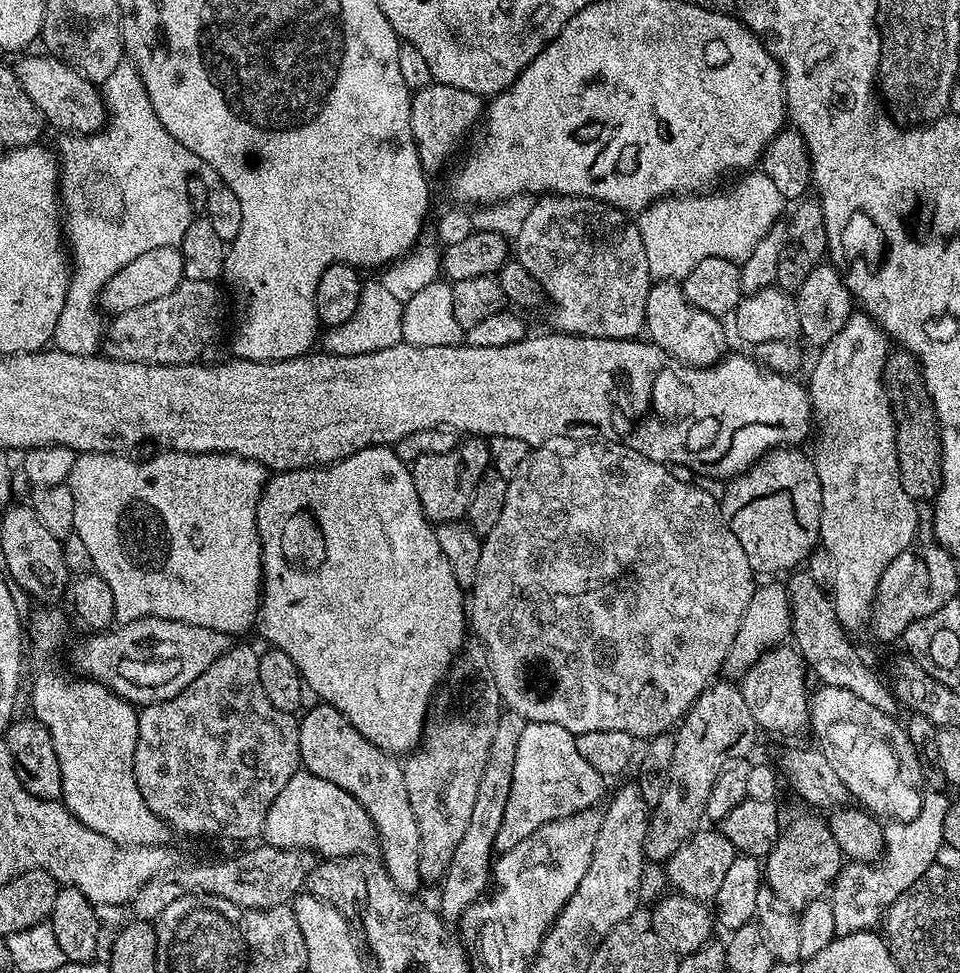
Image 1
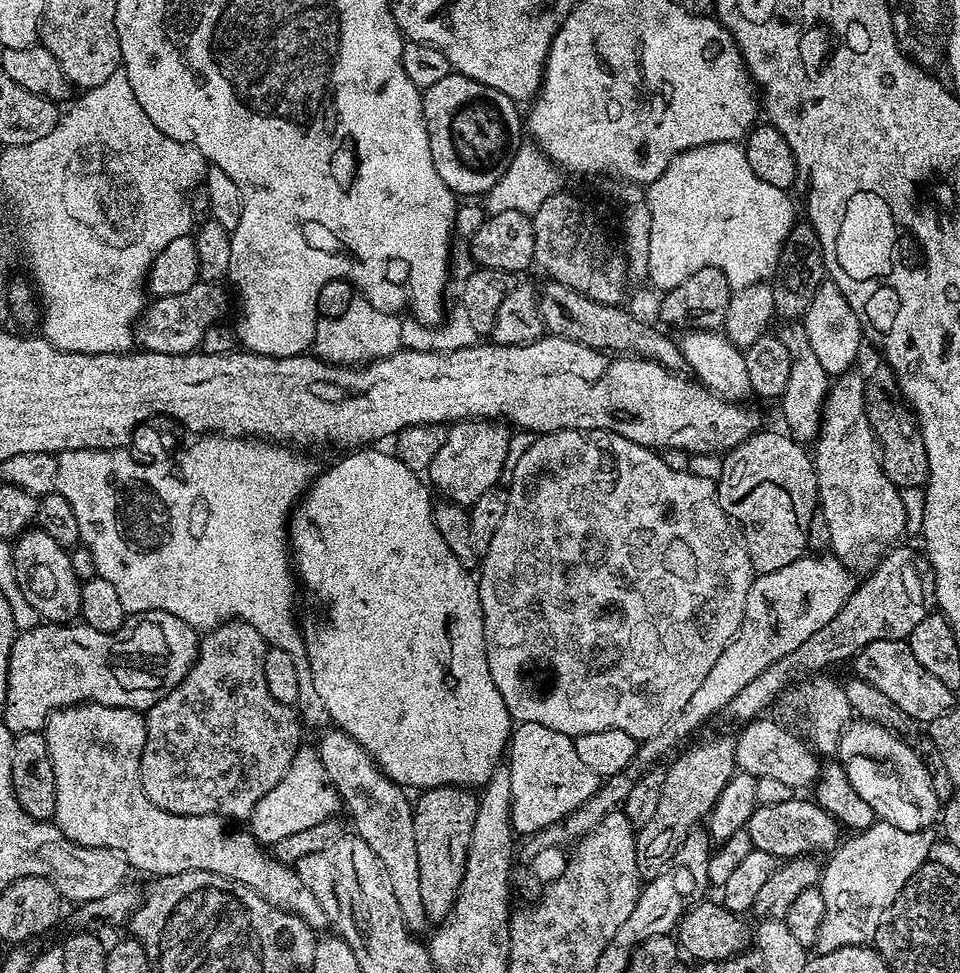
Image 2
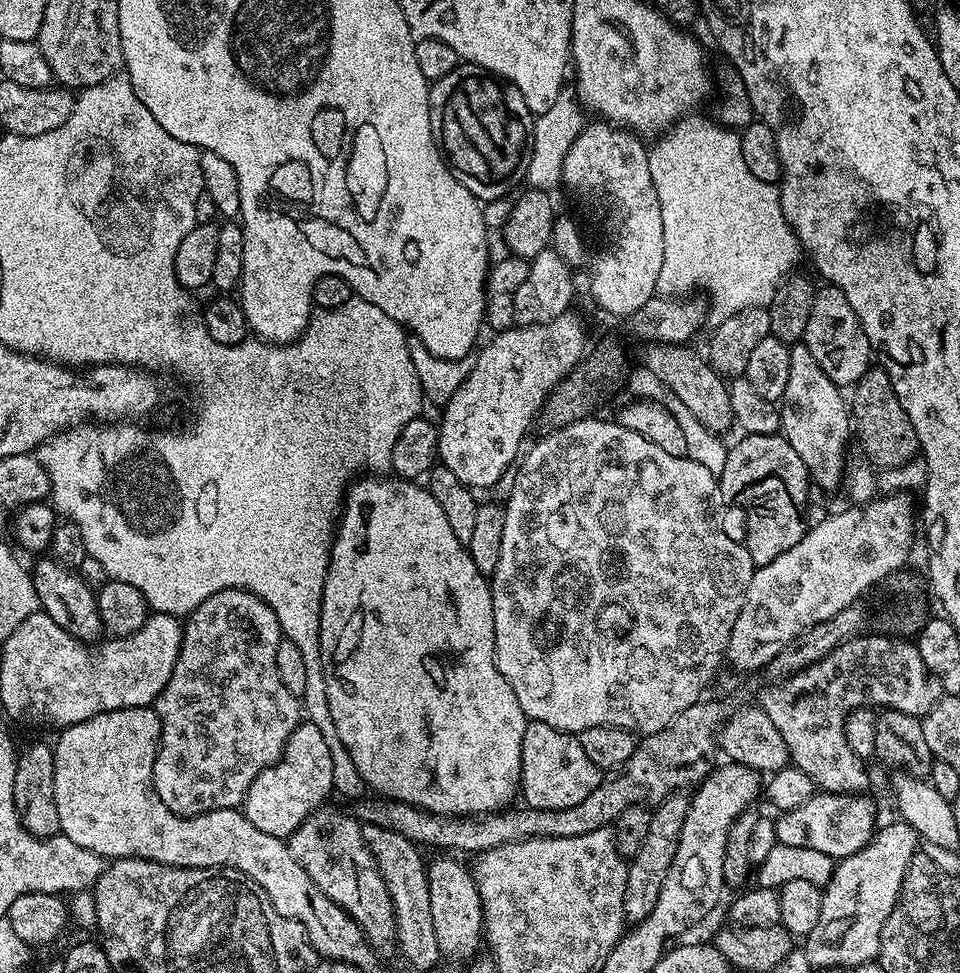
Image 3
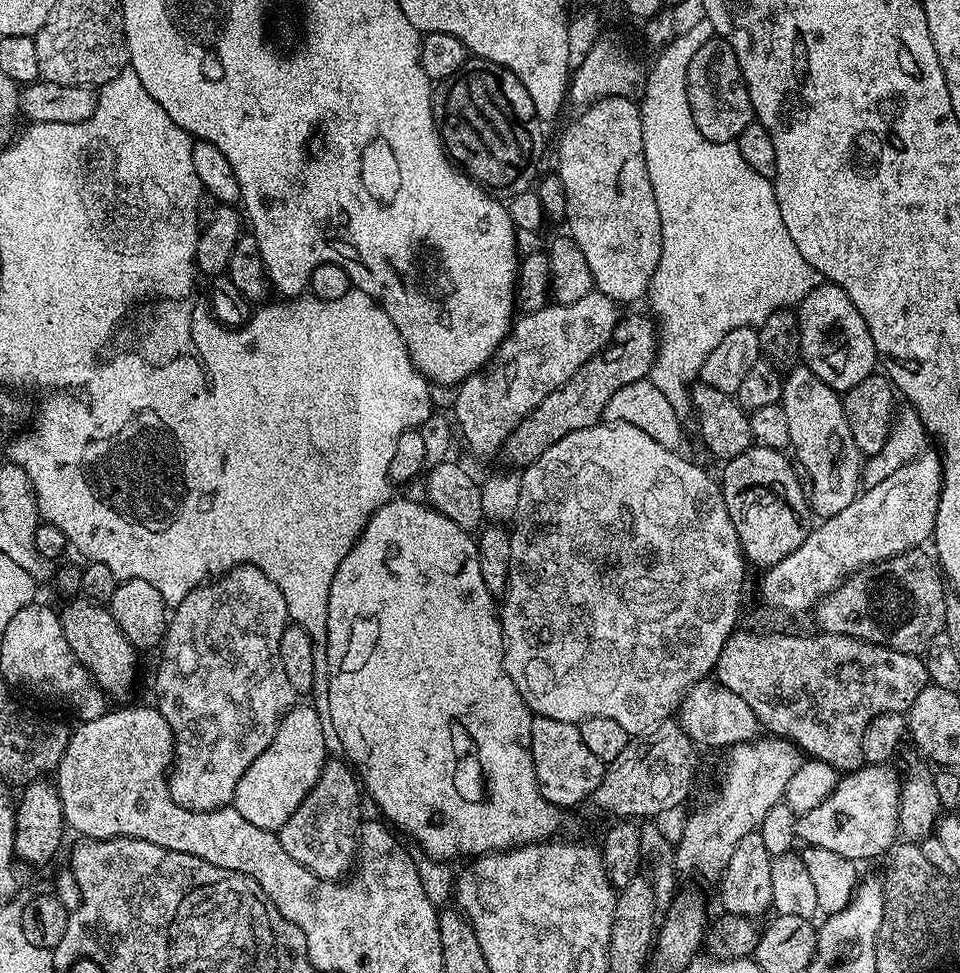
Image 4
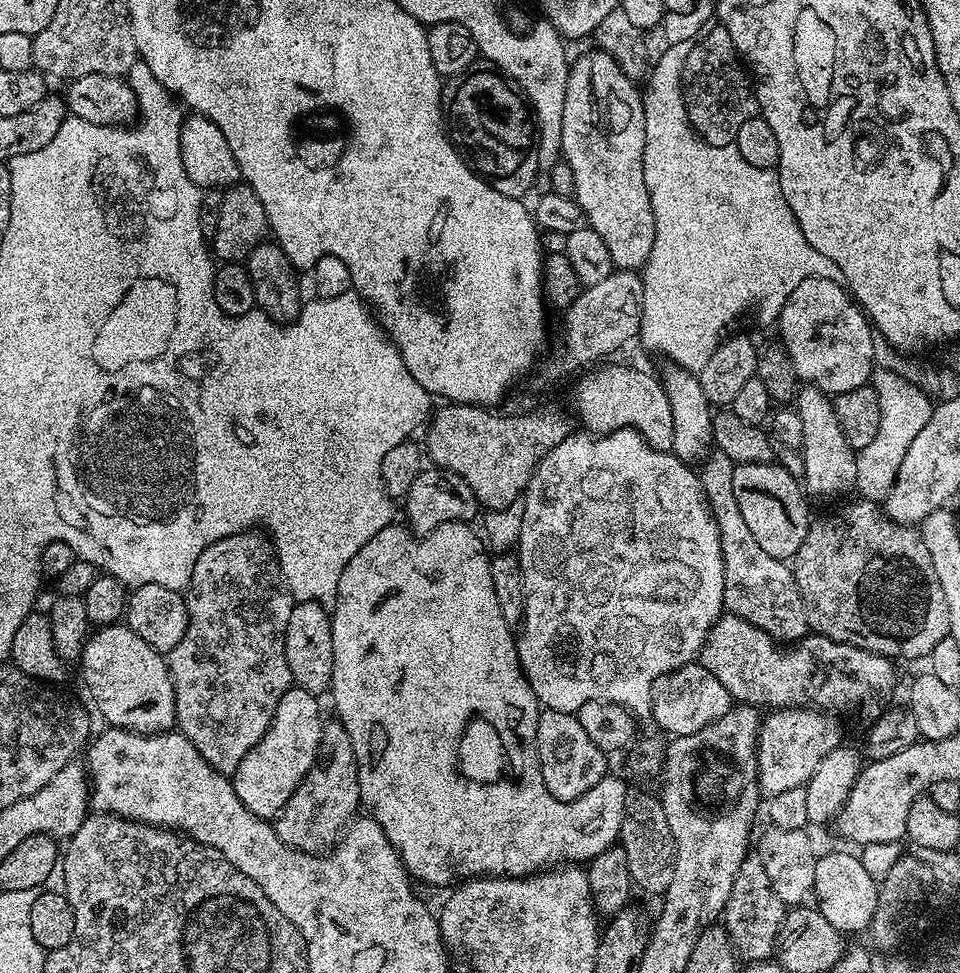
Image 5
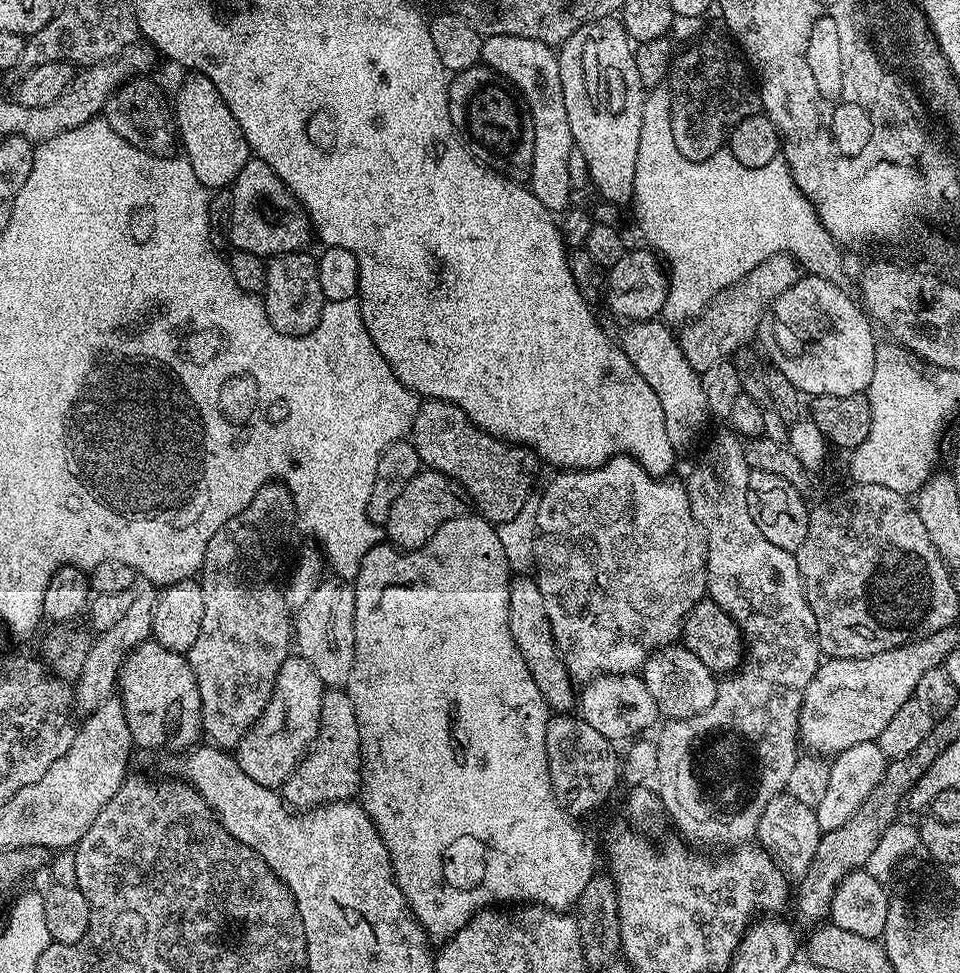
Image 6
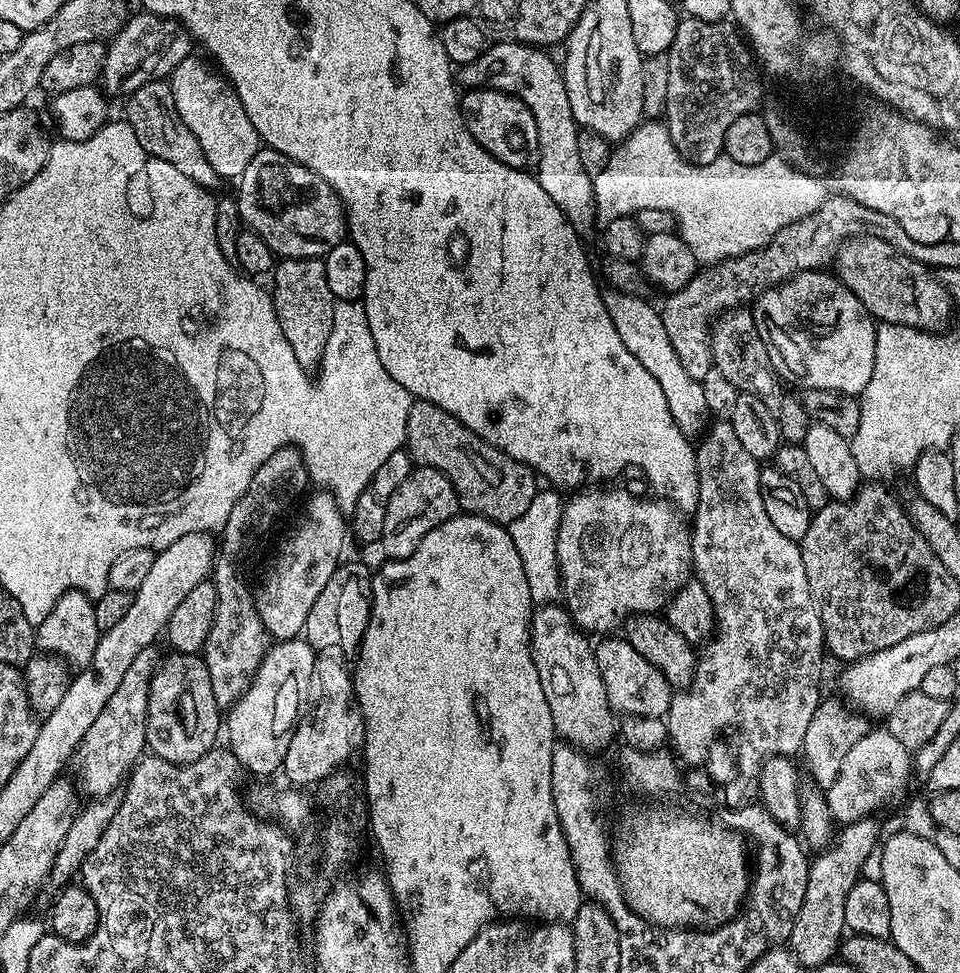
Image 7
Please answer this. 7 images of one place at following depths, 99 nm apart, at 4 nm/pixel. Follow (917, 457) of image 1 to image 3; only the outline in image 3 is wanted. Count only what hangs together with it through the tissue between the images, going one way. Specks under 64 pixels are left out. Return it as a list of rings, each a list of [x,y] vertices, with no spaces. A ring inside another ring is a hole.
[[[872,366],[851,389],[850,413],[854,421],[854,436],[860,439],[860,448],[864,451],[863,459],[873,469],[887,470],[900,468],[917,459],[920,452],[918,434],[914,434],[914,426],[910,426],[910,418],[906,418],[906,410],[902,410],[902,402],[898,402],[898,394],[894,394],[892,377],[883,367]]]

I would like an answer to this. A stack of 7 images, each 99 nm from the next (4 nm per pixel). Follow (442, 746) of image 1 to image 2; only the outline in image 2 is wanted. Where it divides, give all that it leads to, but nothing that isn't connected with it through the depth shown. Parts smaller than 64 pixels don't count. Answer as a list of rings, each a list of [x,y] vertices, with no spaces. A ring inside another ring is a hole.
[[[459,786],[426,788],[417,796],[420,797],[415,797],[412,821],[414,846],[418,850],[418,887],[422,910],[426,910],[429,921],[443,922],[452,915],[452,907],[466,874],[468,843],[474,830],[478,796],[475,791]]]

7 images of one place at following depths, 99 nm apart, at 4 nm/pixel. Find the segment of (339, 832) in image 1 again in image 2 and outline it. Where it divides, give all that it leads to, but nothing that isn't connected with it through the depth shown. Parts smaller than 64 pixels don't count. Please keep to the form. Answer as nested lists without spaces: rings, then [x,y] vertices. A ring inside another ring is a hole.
[[[301,746],[294,754],[294,762],[290,762],[290,770],[282,774],[278,786],[274,786],[274,790],[270,790],[270,794],[266,794],[258,806],[254,806],[250,831],[259,844],[273,846],[287,835],[310,830],[312,826],[335,817],[341,808],[340,796],[325,777],[319,751],[315,747]]]

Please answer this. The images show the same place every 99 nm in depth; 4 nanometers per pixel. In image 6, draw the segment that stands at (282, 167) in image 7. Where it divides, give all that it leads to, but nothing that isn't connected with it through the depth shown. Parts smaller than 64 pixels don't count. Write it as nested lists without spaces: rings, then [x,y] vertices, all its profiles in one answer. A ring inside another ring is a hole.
[[[250,158],[246,162],[246,166],[242,166],[238,178],[232,181],[230,187],[232,189],[232,213],[228,219],[226,236],[230,244],[232,240],[231,247],[233,249],[250,251],[254,255],[271,258],[280,256],[283,252],[298,252],[305,247],[304,243],[307,242],[308,236],[310,240],[310,217],[300,207],[300,201],[276,177],[274,170],[270,170],[270,166],[266,166],[266,162]]]

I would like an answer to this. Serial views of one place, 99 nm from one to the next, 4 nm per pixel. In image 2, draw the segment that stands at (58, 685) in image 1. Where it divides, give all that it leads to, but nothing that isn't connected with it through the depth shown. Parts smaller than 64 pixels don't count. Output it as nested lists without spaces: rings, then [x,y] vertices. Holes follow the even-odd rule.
[[[89,703],[75,704],[69,708],[57,708],[56,711],[49,716],[48,723],[44,725],[42,731],[48,743],[50,758],[54,766],[54,786],[56,787],[56,815],[54,817],[54,823],[56,827],[62,830],[62,834],[66,834],[66,838],[70,838],[75,844],[81,844],[87,848],[113,848],[115,852],[121,852],[124,857],[126,857],[129,869],[136,871],[137,868],[140,872],[149,872],[149,877],[152,878],[173,876],[174,874],[193,872],[194,870],[222,874],[226,878],[237,880],[246,886],[250,886],[263,900],[270,902],[276,908],[281,908],[283,912],[292,912],[295,916],[301,916],[312,929],[327,929],[329,927],[328,915],[322,910],[322,902],[318,902],[318,898],[314,898],[314,894],[310,894],[310,890],[306,890],[306,886],[300,881],[300,876],[296,872],[295,867],[284,864],[282,861],[272,857],[271,853],[266,851],[265,845],[257,842],[251,831],[244,829],[243,832],[243,830],[240,829],[243,827],[233,826],[222,816],[179,816],[178,814],[170,814],[166,810],[154,806],[154,802],[150,802],[150,798],[146,798],[146,790],[142,790],[142,778],[140,777],[142,750],[146,746],[146,726],[144,722],[145,717],[141,715],[137,709],[116,709],[114,706],[102,706],[101,704]]]

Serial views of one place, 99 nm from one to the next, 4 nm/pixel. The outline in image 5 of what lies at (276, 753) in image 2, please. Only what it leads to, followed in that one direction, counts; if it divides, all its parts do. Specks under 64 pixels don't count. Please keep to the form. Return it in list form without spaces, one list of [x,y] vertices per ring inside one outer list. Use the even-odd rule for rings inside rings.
[[[258,530],[239,532],[206,546],[206,550],[202,550],[202,554],[198,554],[198,562],[194,562],[194,574],[186,589],[186,603],[188,605],[186,634],[182,634],[182,642],[178,642],[178,646],[174,646],[174,650],[167,653],[166,656],[170,678],[174,686],[175,727],[183,736],[190,738],[190,742],[194,742],[198,754],[202,754],[202,758],[206,758],[206,762],[211,768],[225,774],[235,773],[237,766],[242,762],[242,758],[246,758],[249,750],[264,737],[270,722],[274,718],[274,710],[278,710],[278,702],[282,702],[282,694],[286,694],[289,688],[293,687],[290,666],[286,662],[284,635],[286,634],[286,626],[290,622],[294,597],[292,591],[288,589],[288,583],[284,581],[284,575],[276,559],[269,559],[268,568],[264,568],[264,556],[271,557],[273,552],[273,541]]]

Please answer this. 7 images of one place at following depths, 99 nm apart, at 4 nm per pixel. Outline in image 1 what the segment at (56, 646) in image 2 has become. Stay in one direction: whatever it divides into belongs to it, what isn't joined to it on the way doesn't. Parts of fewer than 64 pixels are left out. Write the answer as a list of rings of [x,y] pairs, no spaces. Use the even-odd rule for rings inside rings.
[[[153,616],[89,636],[92,637],[85,644],[76,644],[72,648],[72,664],[80,671],[77,673],[105,684],[133,706],[157,704],[174,698],[186,690],[202,670],[210,670],[213,662],[222,658],[230,647],[227,632]]]

